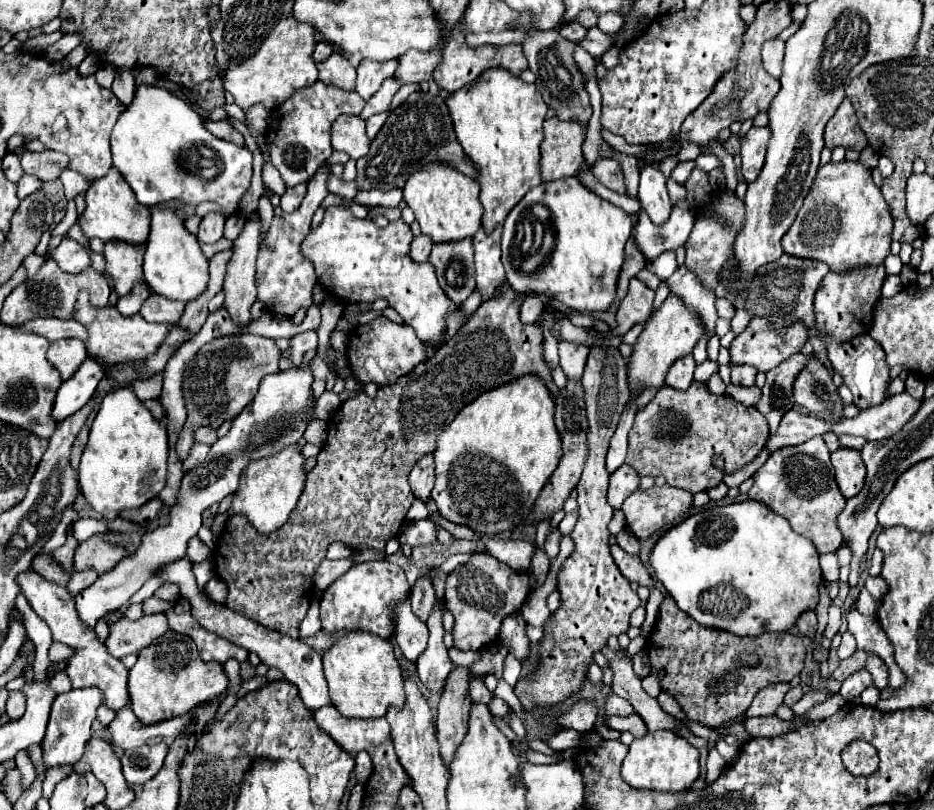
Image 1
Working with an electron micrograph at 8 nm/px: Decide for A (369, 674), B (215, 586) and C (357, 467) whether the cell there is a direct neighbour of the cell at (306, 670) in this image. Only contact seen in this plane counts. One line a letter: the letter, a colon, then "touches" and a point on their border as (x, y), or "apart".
A: touches (325, 680)
B: touches (208, 595)
C: touches (260, 623)

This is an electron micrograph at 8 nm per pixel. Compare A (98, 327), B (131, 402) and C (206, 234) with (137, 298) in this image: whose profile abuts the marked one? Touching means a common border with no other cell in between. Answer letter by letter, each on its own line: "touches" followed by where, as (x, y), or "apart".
A: touches (124, 314)
B: apart
C: apart

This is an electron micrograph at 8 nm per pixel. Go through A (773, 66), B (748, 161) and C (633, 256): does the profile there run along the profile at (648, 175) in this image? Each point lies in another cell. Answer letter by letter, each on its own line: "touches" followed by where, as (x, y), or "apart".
A: apart
B: apart
C: apart

